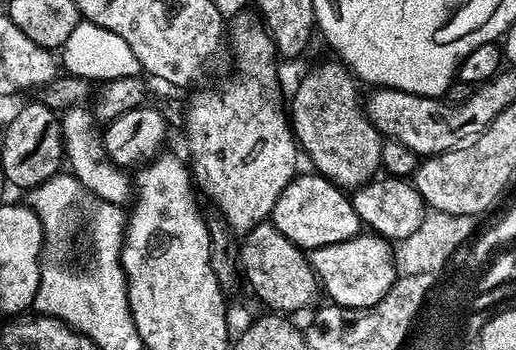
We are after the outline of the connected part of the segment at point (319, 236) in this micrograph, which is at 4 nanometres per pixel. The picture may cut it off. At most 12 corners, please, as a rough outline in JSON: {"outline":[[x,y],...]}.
{"outline":[[316,171],[287,183],[271,224],[306,251],[356,237],[346,190]]}

